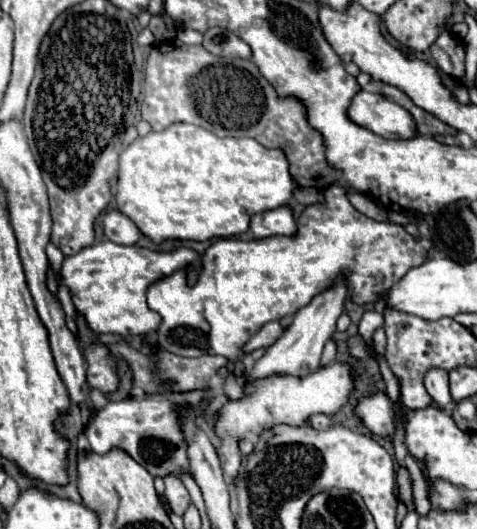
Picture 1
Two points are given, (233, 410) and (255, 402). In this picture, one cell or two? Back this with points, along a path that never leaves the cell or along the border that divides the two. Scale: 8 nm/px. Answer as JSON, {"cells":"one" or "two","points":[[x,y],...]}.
{"cells":"one","points":[[244,406]]}

